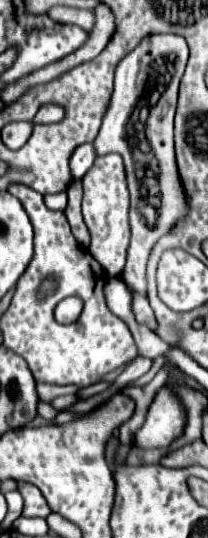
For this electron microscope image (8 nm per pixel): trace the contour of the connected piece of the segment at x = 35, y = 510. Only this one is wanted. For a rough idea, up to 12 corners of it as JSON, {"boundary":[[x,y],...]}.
{"boundary":[[18,484],[24,498],[22,516],[46,518],[50,514],[36,486]]}

